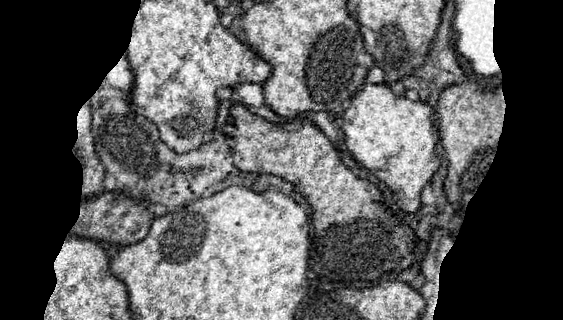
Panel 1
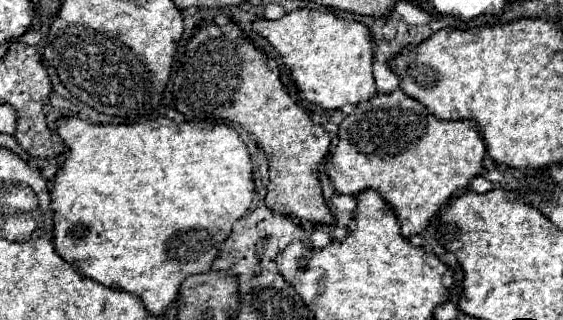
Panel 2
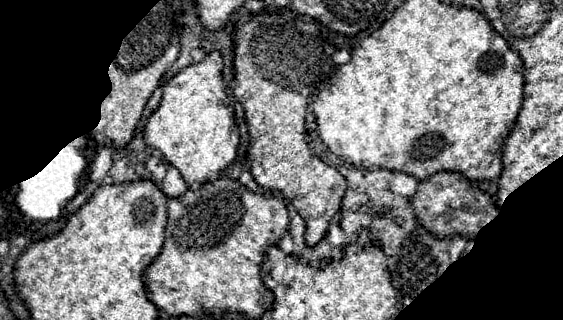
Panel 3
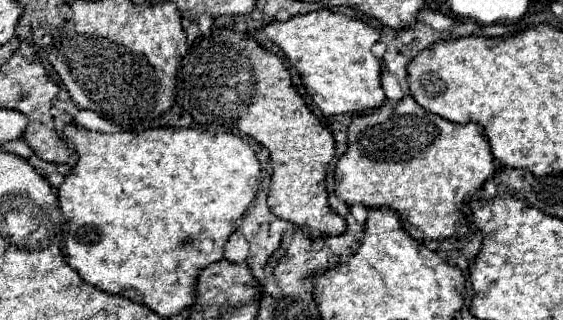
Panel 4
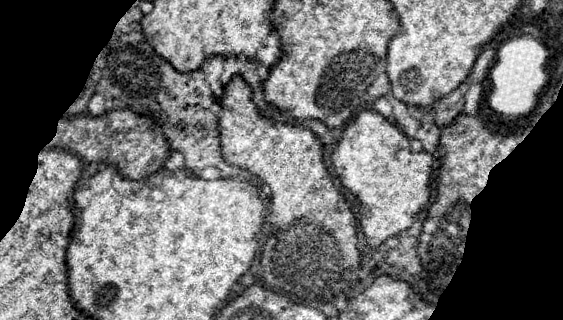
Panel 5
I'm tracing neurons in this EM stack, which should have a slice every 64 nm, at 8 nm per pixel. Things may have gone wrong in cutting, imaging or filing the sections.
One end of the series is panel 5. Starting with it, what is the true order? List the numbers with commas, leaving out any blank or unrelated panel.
5, 4, 3, 2, 1

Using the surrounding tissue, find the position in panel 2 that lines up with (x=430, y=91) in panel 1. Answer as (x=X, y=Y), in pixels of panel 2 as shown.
(x=373, y=25)

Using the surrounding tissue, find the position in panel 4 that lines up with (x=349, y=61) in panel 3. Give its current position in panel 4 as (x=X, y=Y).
(x=179, y=129)

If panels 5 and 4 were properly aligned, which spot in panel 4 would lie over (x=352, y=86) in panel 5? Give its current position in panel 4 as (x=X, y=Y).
(x=398, y=133)

